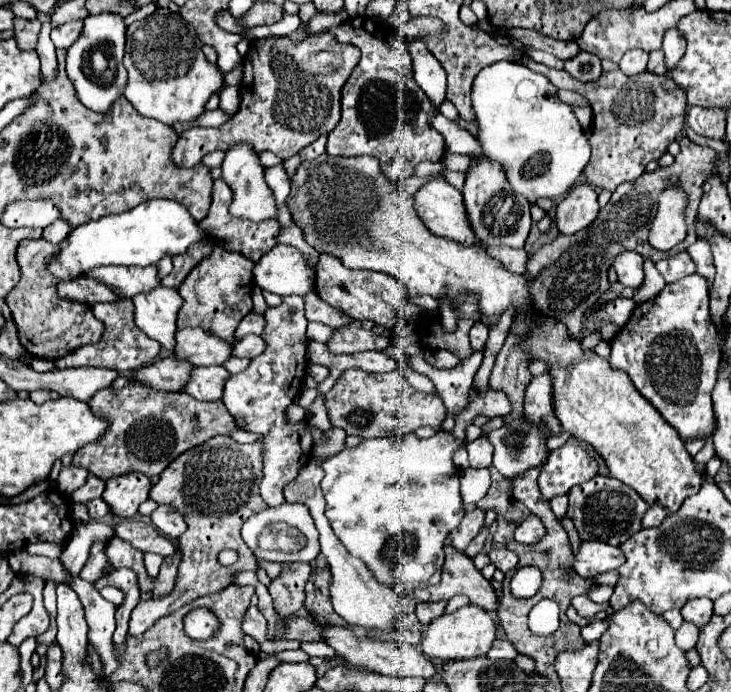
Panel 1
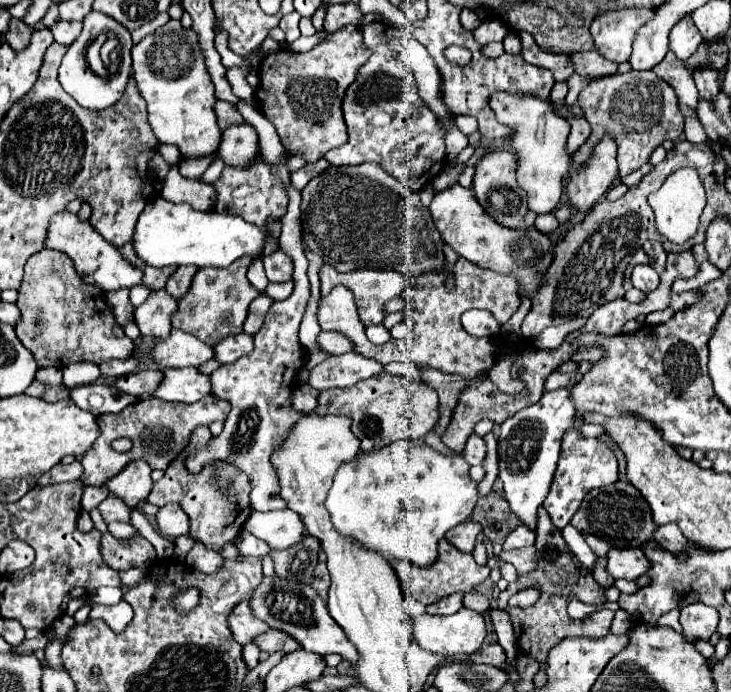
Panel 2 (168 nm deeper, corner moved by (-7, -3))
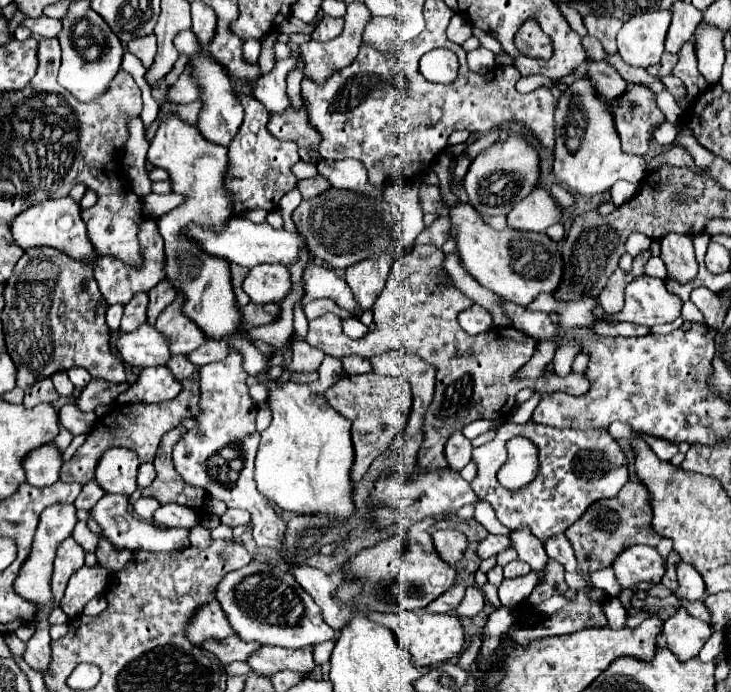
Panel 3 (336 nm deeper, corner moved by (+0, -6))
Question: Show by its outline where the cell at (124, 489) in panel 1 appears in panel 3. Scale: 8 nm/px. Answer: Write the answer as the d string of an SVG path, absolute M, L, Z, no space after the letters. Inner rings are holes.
M114 447L102 455L98 467L96 467L96 483L106 493L120 493L120 495L132 495L138 491L136 473L138 473L140 461L138 455L124 447Z

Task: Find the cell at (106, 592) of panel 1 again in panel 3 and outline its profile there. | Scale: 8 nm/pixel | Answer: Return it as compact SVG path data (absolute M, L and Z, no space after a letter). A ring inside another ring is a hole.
M96 595L94 599L90 599L84 607L84 615L98 615L106 609L106 597L104 595Z

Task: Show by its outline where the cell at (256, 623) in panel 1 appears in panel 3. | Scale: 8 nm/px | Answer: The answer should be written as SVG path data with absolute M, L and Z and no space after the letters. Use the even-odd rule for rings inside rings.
M210 601L190 621L190 627L186 629L186 633L190 635L190 641L194 645L200 645L200 643L210 641L210 639L216 639L216 641L226 639L226 637L234 635L234 629L230 627L230 621L226 619L226 613L220 607L220 603Z

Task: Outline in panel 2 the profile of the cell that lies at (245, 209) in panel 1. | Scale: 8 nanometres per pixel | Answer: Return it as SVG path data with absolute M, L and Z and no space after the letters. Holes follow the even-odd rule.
M231 124L223 132L223 140L219 146L219 156L229 166L245 168L259 154L259 138L251 124Z

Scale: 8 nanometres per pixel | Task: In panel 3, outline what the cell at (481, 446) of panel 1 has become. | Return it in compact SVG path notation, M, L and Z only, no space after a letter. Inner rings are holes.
M456 431L446 443L446 461L450 467L460 471L470 463L470 459L472 459L472 443L462 435L462 431Z

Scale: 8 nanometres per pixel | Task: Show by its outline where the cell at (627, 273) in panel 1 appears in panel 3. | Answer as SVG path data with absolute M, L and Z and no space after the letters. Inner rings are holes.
M640 275L628 283L626 305L616 319L654 327L658 323L674 321L680 315L680 309L682 301L666 291L662 279Z

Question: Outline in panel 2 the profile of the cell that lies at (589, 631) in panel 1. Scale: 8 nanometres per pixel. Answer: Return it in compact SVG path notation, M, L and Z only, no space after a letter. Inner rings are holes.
M619 608L619 610L615 612L615 618L613 618L613 624L611 624L611 630L609 630L609 632L613 632L613 634L625 634L625 632L629 632L633 626L635 626L635 620L629 618L625 610Z

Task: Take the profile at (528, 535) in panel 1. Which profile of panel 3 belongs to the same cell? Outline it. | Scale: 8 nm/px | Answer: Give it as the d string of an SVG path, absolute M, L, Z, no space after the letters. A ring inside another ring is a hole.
M488 535L486 539L480 541L476 553L478 553L480 559L488 559L488 557L492 557L492 555L498 555L498 553L510 549L510 547L512 547L512 541L510 541L508 537L502 537L502 535Z

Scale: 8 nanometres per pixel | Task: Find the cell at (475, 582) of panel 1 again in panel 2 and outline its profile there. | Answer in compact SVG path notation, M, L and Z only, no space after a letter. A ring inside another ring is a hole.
M445 538L441 540L441 544L437 546L437 560L429 566L429 568L417 568L415 564L409 564L407 560L395 560L391 562L393 570L397 572L397 578L401 578L401 592L403 594L411 594L415 600L427 604L433 604L453 592L469 592L473 590L477 584L481 584L487 576L489 576L489 568L487 566L479 566L471 554L463 554L459 552L455 546L451 546Z

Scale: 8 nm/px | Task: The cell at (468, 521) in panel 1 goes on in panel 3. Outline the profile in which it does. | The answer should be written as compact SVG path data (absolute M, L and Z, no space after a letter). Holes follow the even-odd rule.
M442 529L442 531L432 531L434 547L442 559L450 565L458 565L462 561L462 555L466 551L468 539L460 529Z

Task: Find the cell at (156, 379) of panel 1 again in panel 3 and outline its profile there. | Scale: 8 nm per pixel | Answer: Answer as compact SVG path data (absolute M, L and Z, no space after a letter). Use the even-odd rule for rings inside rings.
M92 379L82 395L76 399L78 407L82 411L92 411L96 405L108 405L112 403L120 393L128 391L132 383L124 381L124 383L112 383L112 381L106 381L106 379Z

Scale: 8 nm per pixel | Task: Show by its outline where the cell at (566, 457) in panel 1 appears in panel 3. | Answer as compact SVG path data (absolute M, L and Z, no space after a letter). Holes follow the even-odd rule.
M528 421L524 425L506 423L498 429L494 441L472 451L472 461L478 467L478 475L470 483L474 487L474 493L492 505L502 525L506 525L508 529L518 529L526 523L542 543L556 533L564 533L576 519L580 519L590 503L604 497L614 497L628 481L626 459L618 443L612 441L612 437L604 429L556 429L538 425L534 421ZM514 435L528 437L530 441L538 443L540 449L538 479L534 479L534 483L530 483L530 487L522 491L506 491L496 481L498 467L502 467L502 463L506 461L504 443Z

